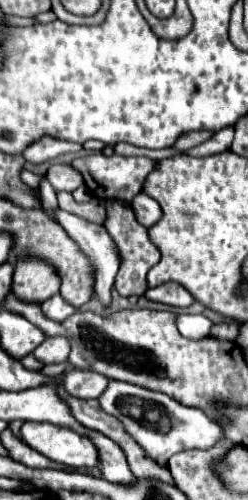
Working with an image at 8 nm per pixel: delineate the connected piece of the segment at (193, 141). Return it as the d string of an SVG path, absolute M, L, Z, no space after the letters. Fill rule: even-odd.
M187 132L187 134L183 134L183 136L175 142L173 148L179 150L179 152L187 152L187 150L195 148L197 144L205 142L207 138L211 138L211 132Z

